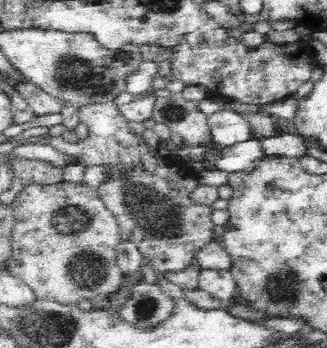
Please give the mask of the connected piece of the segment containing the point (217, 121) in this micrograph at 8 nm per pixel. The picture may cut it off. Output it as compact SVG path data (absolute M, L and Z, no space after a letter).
M223 109L223 111L213 111L206 117L214 140L213 144L219 149L256 137L252 131L252 125L239 112Z

